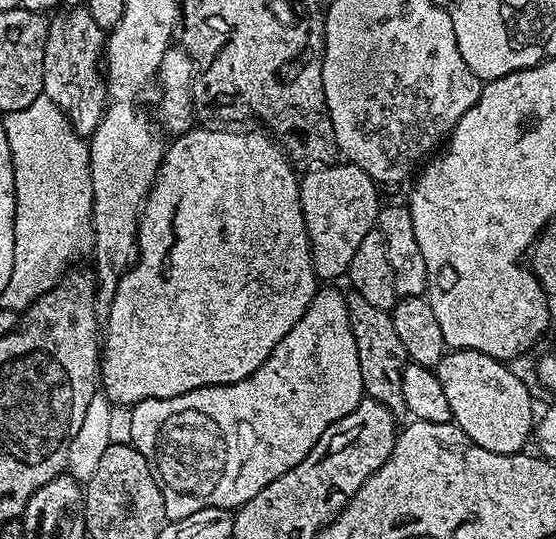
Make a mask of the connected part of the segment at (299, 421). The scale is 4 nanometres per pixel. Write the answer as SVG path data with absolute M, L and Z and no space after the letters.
M323 285L316 290L313 301L309 301L309 309L301 317L301 321L297 321L297 325L293 325L293 329L289 329L289 333L285 333L285 337L281 337L281 341L277 341L277 349L273 349L273 353L269 353L265 365L261 365L261 369L257 369L249 377L236 383L193 389L189 393L168 399L142 399L140 403L136 403L130 408L133 417L133 437L130 444L140 451L145 457L145 461L149 461L151 476L157 481L157 485L165 497L165 513L168 520L187 517L199 509L209 509L210 507L239 508L245 501L257 497L257 493L261 493L261 489L265 489L265 485L277 481L277 477L289 473L289 469L297 466L311 452L313 445L317 445L317 441L329 429L329 425L333 425L338 419L357 409L357 405L365 397L361 381L361 361L357 361L357 341L353 337L353 329L349 325L348 296L342 295L335 287L338 286Z

